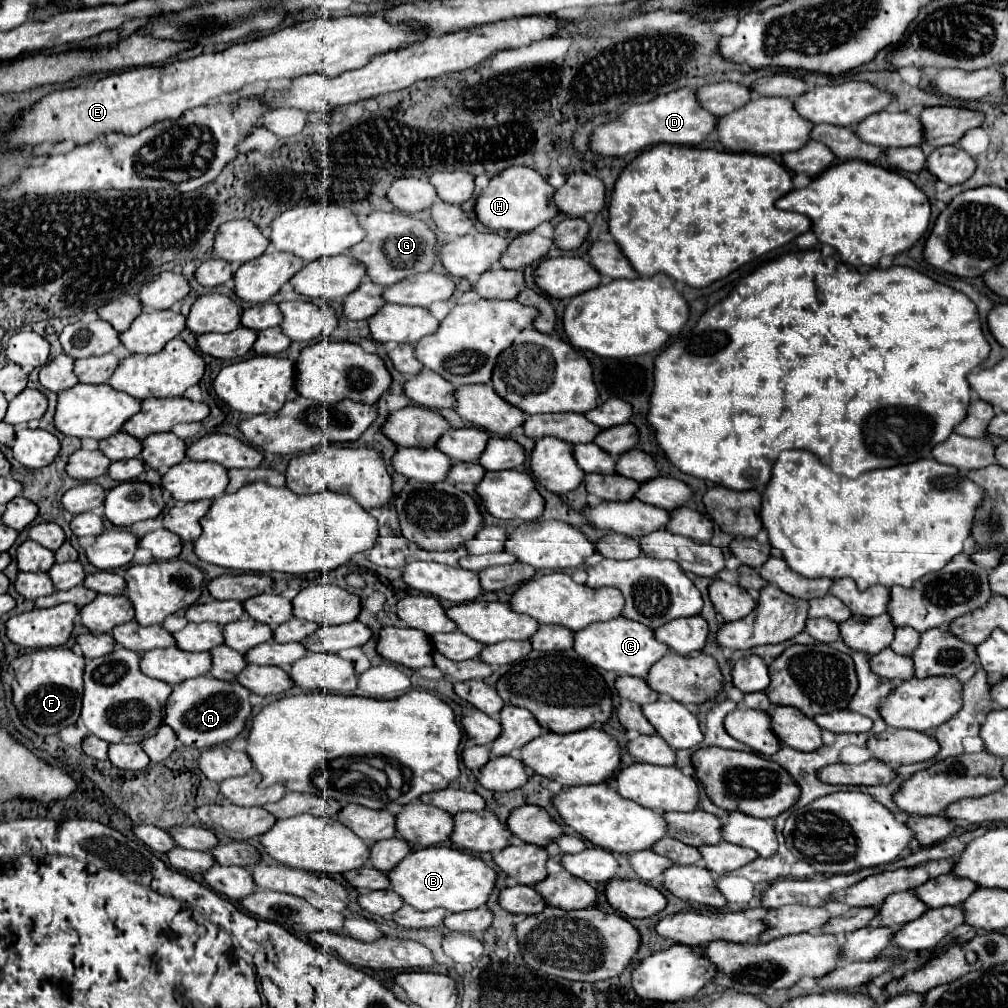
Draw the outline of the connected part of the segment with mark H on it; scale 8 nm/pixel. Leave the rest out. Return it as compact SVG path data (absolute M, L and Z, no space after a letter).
M509 167L493 177L487 189L483 189L483 193L477 197L475 217L491 231L527 233L533 231L539 223L551 221L557 215L553 193L555 189L537 171L529 167Z

